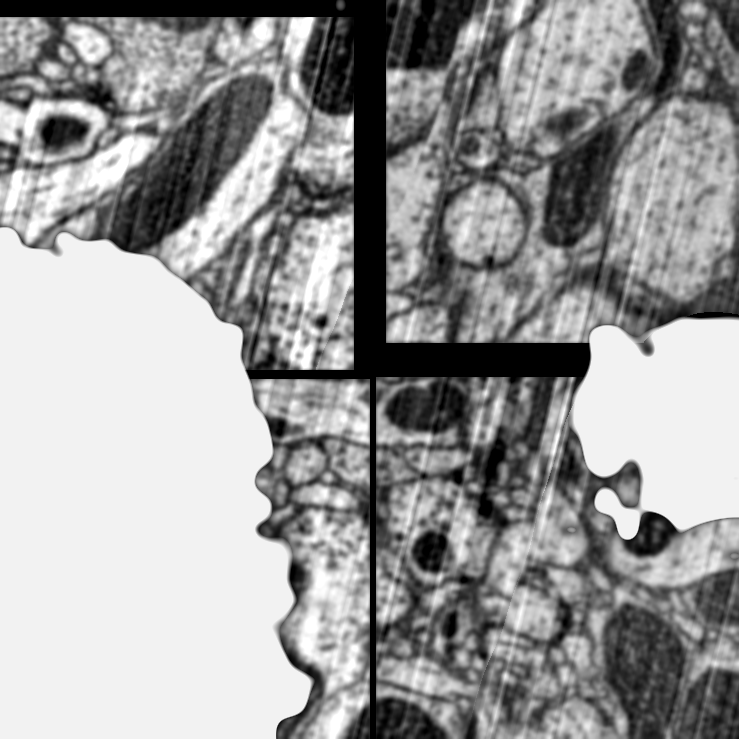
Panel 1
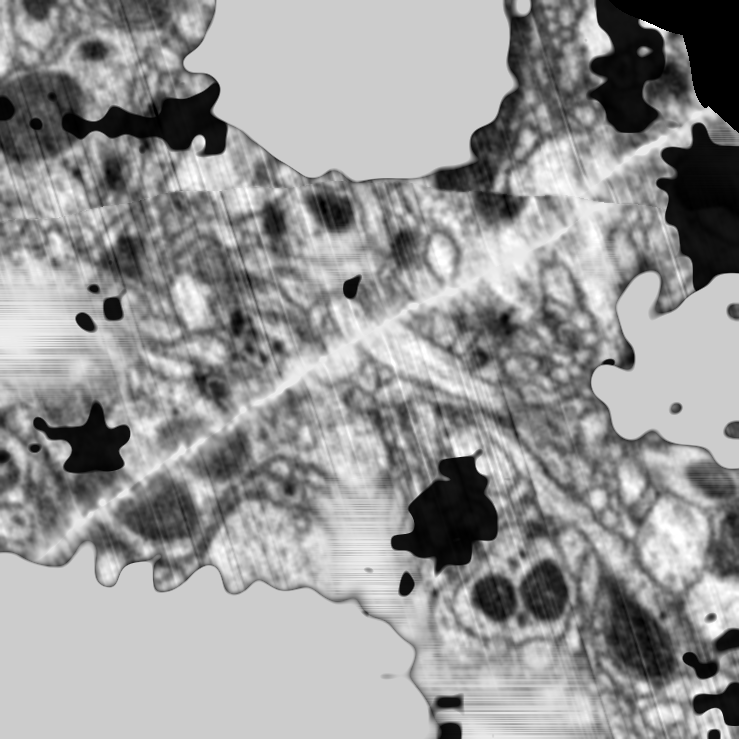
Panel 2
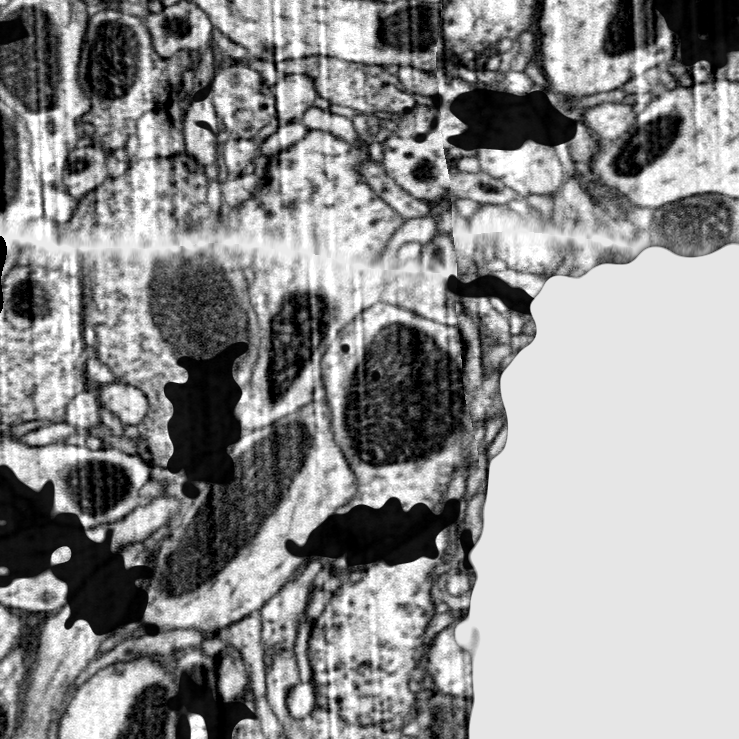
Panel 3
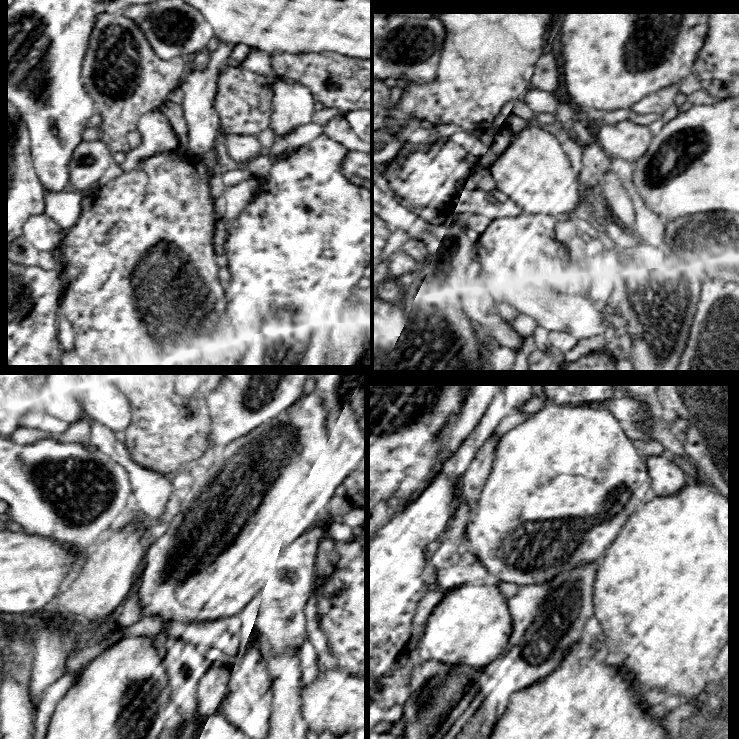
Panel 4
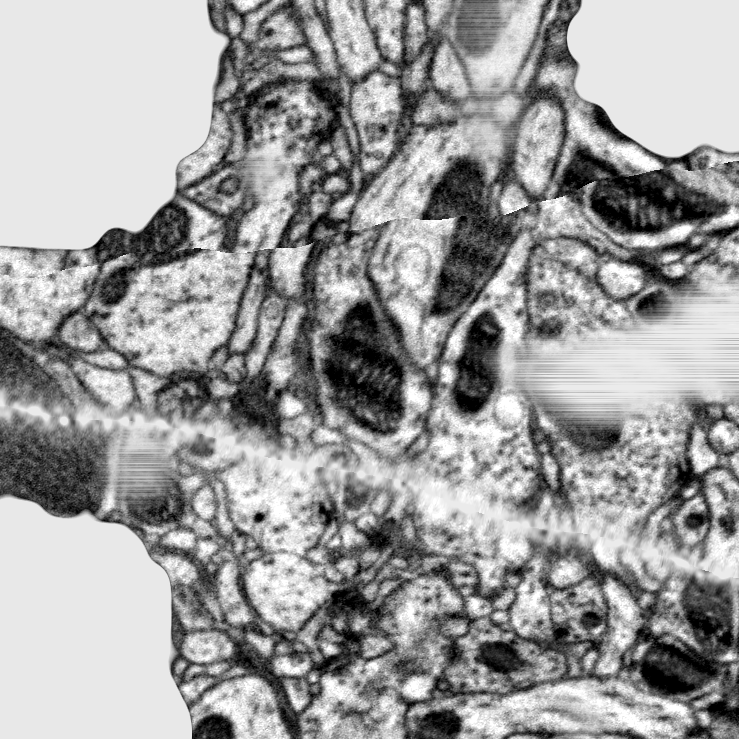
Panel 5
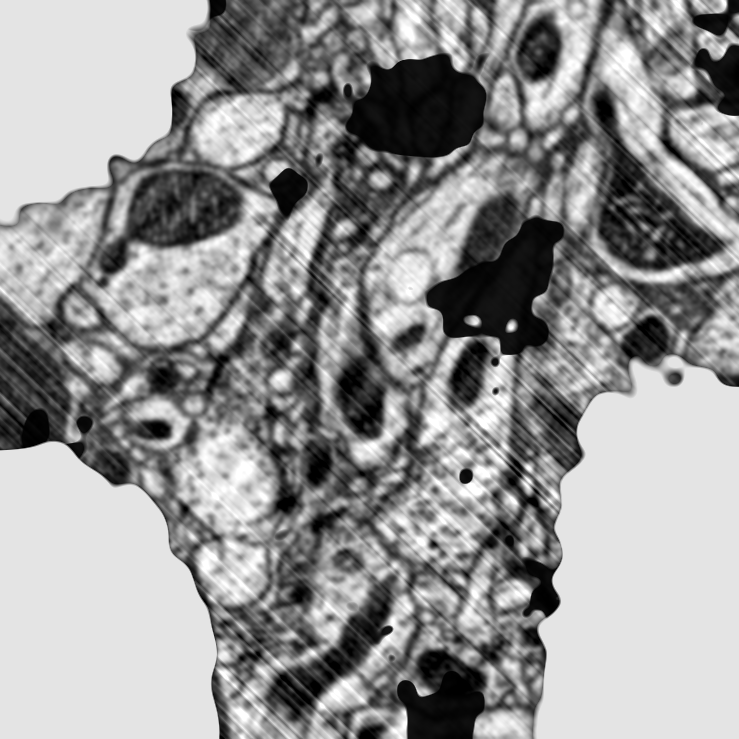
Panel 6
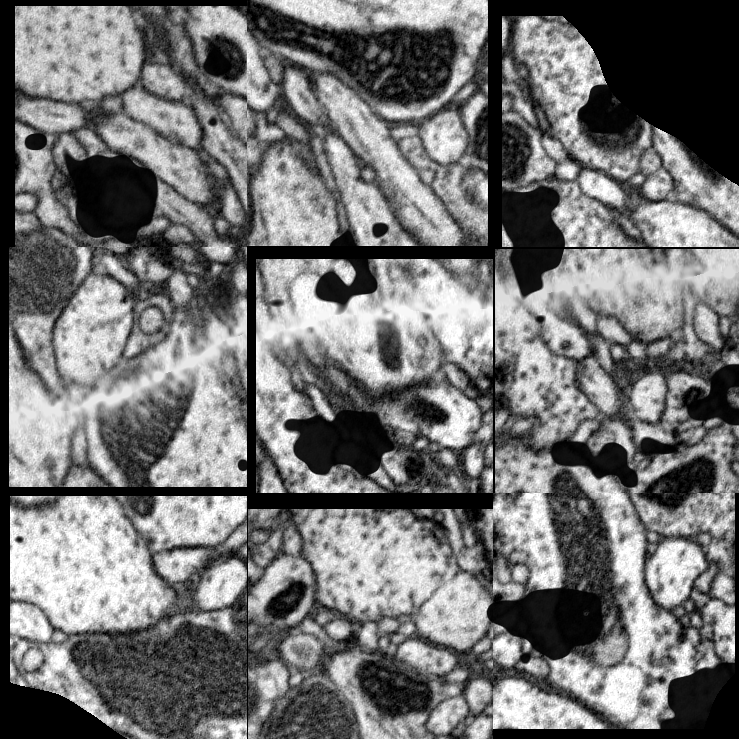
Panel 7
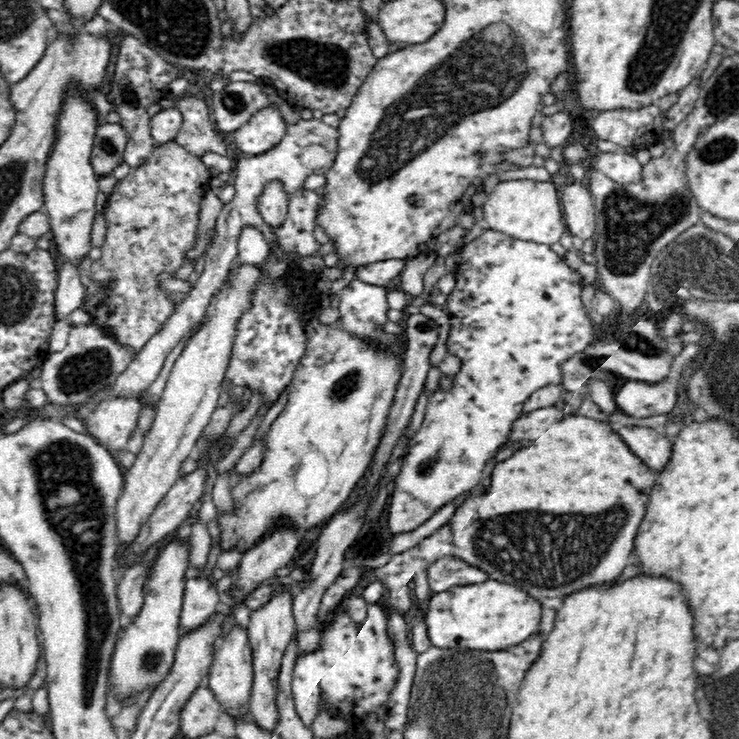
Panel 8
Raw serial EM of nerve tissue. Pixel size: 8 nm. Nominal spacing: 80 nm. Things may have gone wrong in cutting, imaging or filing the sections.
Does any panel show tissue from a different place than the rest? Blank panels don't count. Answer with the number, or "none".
2

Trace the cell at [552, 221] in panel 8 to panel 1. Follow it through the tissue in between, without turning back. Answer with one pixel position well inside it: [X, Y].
[542, 523]

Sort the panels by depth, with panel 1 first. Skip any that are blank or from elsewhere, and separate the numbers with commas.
1, 3, 4, 5, 6, 7, 8

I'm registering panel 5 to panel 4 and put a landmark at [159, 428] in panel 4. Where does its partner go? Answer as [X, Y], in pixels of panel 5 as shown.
[570, 278]

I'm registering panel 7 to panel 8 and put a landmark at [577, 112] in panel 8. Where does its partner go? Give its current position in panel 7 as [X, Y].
[507, 680]

